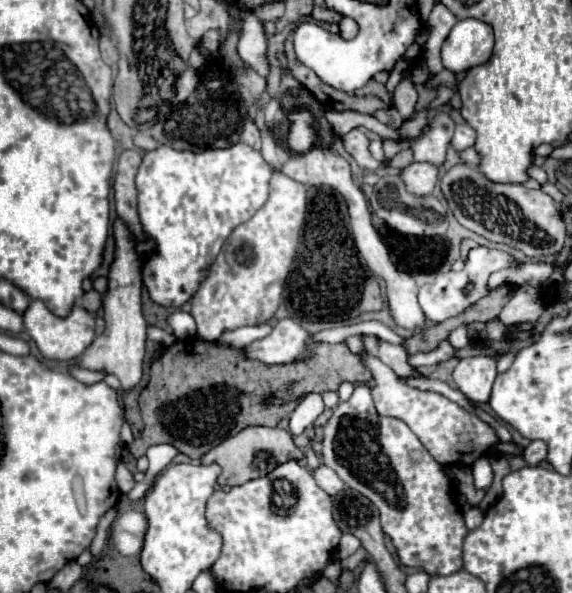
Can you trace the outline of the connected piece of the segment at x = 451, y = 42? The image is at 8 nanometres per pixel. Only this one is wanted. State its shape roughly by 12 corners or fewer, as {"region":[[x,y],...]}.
{"region":[[458,20],[442,44],[444,68],[466,72],[492,56],[494,34]]}

